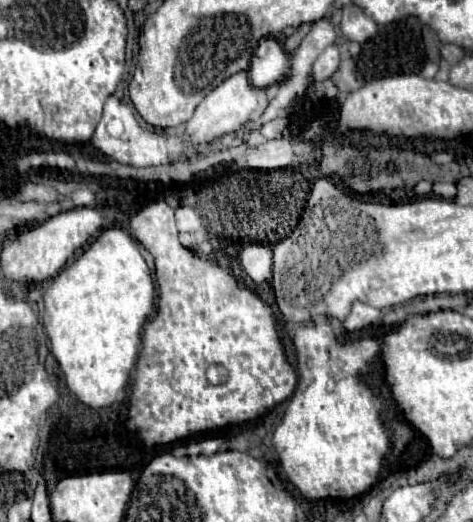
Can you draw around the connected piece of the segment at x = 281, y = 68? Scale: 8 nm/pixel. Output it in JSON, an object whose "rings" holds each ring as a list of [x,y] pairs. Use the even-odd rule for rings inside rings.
{"rings":[[[264,37],[258,43],[248,67],[248,79],[252,87],[266,89],[284,81],[290,73],[290,54],[276,37]]]}

